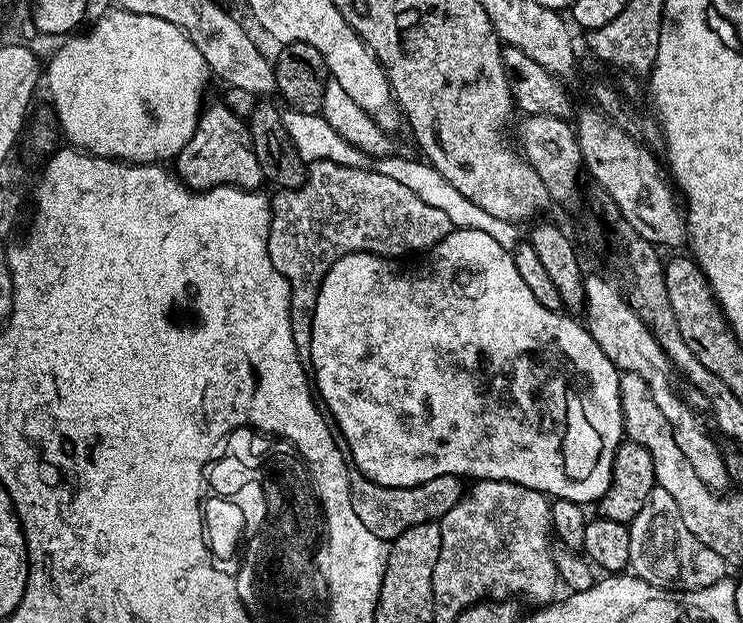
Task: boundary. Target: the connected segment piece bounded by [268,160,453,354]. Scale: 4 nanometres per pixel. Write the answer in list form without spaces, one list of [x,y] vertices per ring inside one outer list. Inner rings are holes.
[[[313,160],[307,165],[302,184],[299,184],[297,188],[285,188],[277,191],[275,194],[277,196],[273,195],[270,200],[272,221],[268,227],[268,257],[270,262],[274,262],[277,270],[284,275],[286,282],[290,286],[290,326],[294,334],[296,348],[302,354],[307,353],[312,341],[312,319],[314,318],[314,306],[318,302],[318,290],[322,286],[322,282],[326,278],[326,274],[333,262],[338,258],[342,258],[348,252],[374,252],[377,254],[420,252],[419,254],[424,254],[435,248],[438,242],[442,242],[442,238],[446,238],[446,234],[453,229],[450,218],[446,218],[446,214],[442,214],[442,210],[438,210],[435,206],[430,206],[427,202],[422,202],[422,198],[418,198],[418,194],[413,194],[407,186],[394,182],[394,178],[386,178],[386,174],[373,172],[371,168],[351,168],[350,166],[342,166],[338,162],[330,162],[329,160]]]

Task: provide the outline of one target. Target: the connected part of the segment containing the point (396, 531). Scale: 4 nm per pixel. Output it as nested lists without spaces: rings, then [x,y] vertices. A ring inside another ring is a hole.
[[[356,474],[352,476],[354,514],[362,518],[362,526],[366,526],[366,530],[378,534],[386,542],[391,542],[406,530],[410,530],[410,526],[431,524],[445,516],[466,491],[465,485],[460,484],[463,483],[459,476],[443,476],[413,488],[387,488]]]

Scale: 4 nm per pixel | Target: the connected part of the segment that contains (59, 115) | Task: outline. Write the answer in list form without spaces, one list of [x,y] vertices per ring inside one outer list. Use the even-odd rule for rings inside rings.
[[[111,10],[85,36],[72,34],[63,41],[64,44],[52,56],[52,61],[46,64],[46,82],[48,78],[48,92],[52,95],[52,104],[56,107],[55,123],[69,145],[78,148],[82,152],[89,152],[91,156],[105,156],[111,160],[123,160],[125,164],[158,164],[161,162],[175,161],[176,156],[190,142],[194,130],[198,126],[202,115],[202,103],[200,95],[204,92],[204,83],[210,80],[210,73],[202,54],[198,54],[198,46],[186,38],[178,26],[166,22],[162,18],[154,18],[150,14],[134,14],[133,12],[121,12]]]

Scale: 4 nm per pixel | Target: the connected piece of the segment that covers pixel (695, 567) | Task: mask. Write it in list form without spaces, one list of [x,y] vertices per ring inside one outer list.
[[[657,486],[650,490],[646,506],[638,510],[638,518],[632,520],[628,529],[630,530],[630,572],[640,580],[650,582],[659,588],[689,592],[714,586],[714,582],[725,579],[724,559],[714,554],[710,546],[698,542],[694,534],[690,534],[686,522],[682,522],[678,502],[674,502],[674,498],[670,498],[670,494],[666,494],[664,488]]]

